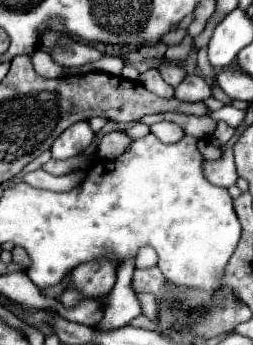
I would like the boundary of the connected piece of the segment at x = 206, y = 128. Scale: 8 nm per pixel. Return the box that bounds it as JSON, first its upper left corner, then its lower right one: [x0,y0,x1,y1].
[142,113,216,139]

